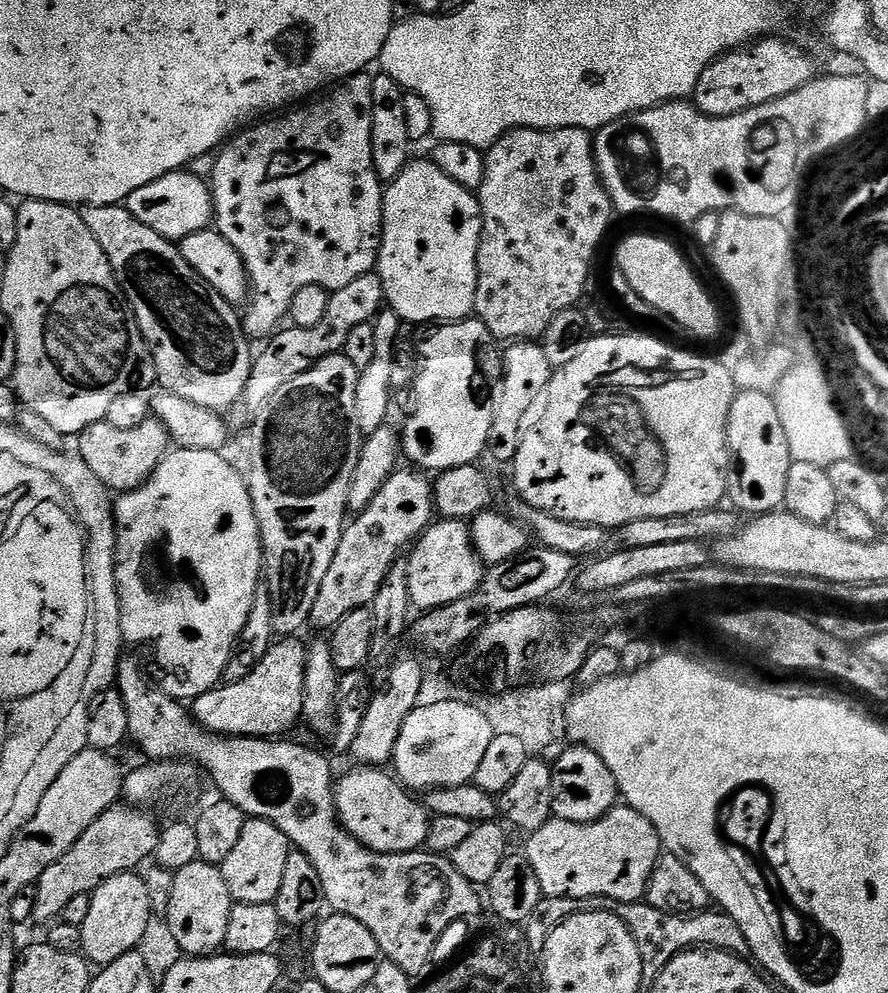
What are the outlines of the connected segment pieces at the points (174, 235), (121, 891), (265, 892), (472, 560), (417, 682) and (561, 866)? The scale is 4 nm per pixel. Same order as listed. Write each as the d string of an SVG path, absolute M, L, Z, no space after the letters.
M189 170L171 172L146 186L142 190L134 190L126 201L126 207L142 226L150 226L154 234L162 234L162 238L179 242L190 234L200 232L213 223L212 189L203 179L195 177Z
M135 871L114 874L114 878L106 878L90 895L90 914L86 914L86 922L80 925L83 955L93 965L103 966L122 958L122 954L137 951L148 932L148 923L154 920L143 875Z
M245 819L242 834L224 864L219 865L220 873L226 878L233 901L238 904L254 902L271 904L282 887L282 874L286 874L286 858L290 845L286 834L265 820Z
M437 519L411 545L406 556L408 581L413 609L431 610L441 608L458 598L466 598L480 584L486 568L472 544L471 527L463 520Z
M406 654L392 666L382 692L369 699L366 716L362 720L361 729L351 747L350 755L357 765L365 767L381 767L393 759L396 751L398 734L405 725L406 718L417 707L418 693L422 684L423 663Z
M627 806L611 808L601 820L579 824L569 820L548 820L527 837L526 855L545 896L558 898L614 898L634 904L645 899L650 874L662 854L660 835L638 810Z

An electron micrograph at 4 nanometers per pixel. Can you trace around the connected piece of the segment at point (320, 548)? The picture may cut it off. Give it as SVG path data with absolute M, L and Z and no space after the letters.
M343 354L327 356L322 358L306 374L298 374L298 378L286 382L270 402L261 406L260 411L255 413L252 424L252 445L248 448L248 472L246 468L246 479L250 498L254 506L254 514L260 523L260 544L264 547L264 566L262 569L263 579L266 581L266 591L270 594L270 622L272 631L277 637L292 638L300 632L310 621L310 610L314 610L314 602L318 599L318 590L322 590L322 578L326 578L326 570L330 570L330 562L334 562L334 553L338 551L338 542L342 538L346 527L344 515L349 515L350 509L348 499L350 498L350 486L354 478L354 466L358 466L358 454L362 443L362 435L358 426L358 411L355 406L355 395L357 393L359 374L361 369L350 362Z

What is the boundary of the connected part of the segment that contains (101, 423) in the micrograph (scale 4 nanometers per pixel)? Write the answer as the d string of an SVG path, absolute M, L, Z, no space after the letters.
M155 418L134 426L134 430L117 430L107 420L99 420L82 430L75 441L75 451L82 462L90 466L94 476L108 487L109 493L123 494L141 488L170 451L166 426Z

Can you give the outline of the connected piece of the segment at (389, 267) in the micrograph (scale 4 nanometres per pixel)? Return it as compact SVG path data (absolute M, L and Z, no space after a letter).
M431 158L424 160L413 159L384 189L384 229L382 230L382 242L380 243L380 255L378 257L378 275L384 287L384 299L387 307L400 316L401 321L414 323L417 326L435 325L437 322L455 322L467 320L473 315L476 307L476 291L478 290L478 246L482 234L482 214L477 193L466 190L454 182L454 178L442 174L438 166L434 166Z

